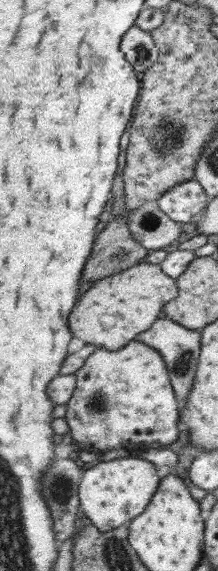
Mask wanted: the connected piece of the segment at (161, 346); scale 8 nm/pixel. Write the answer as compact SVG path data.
M158 319L146 335L138 335L142 343L150 343L156 351L162 351L162 359L166 359L170 381L174 388L177 403L183 403L193 384L197 359L199 356L200 332L182 327L174 320Z

